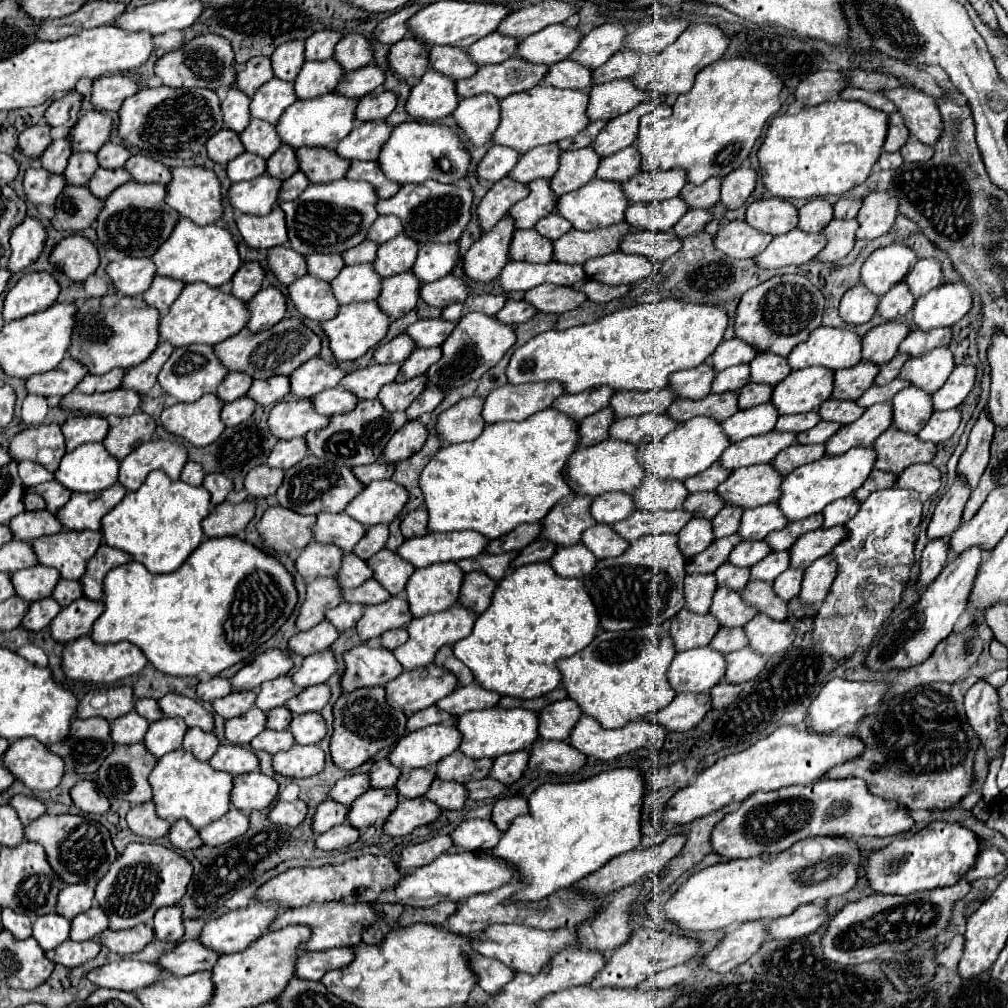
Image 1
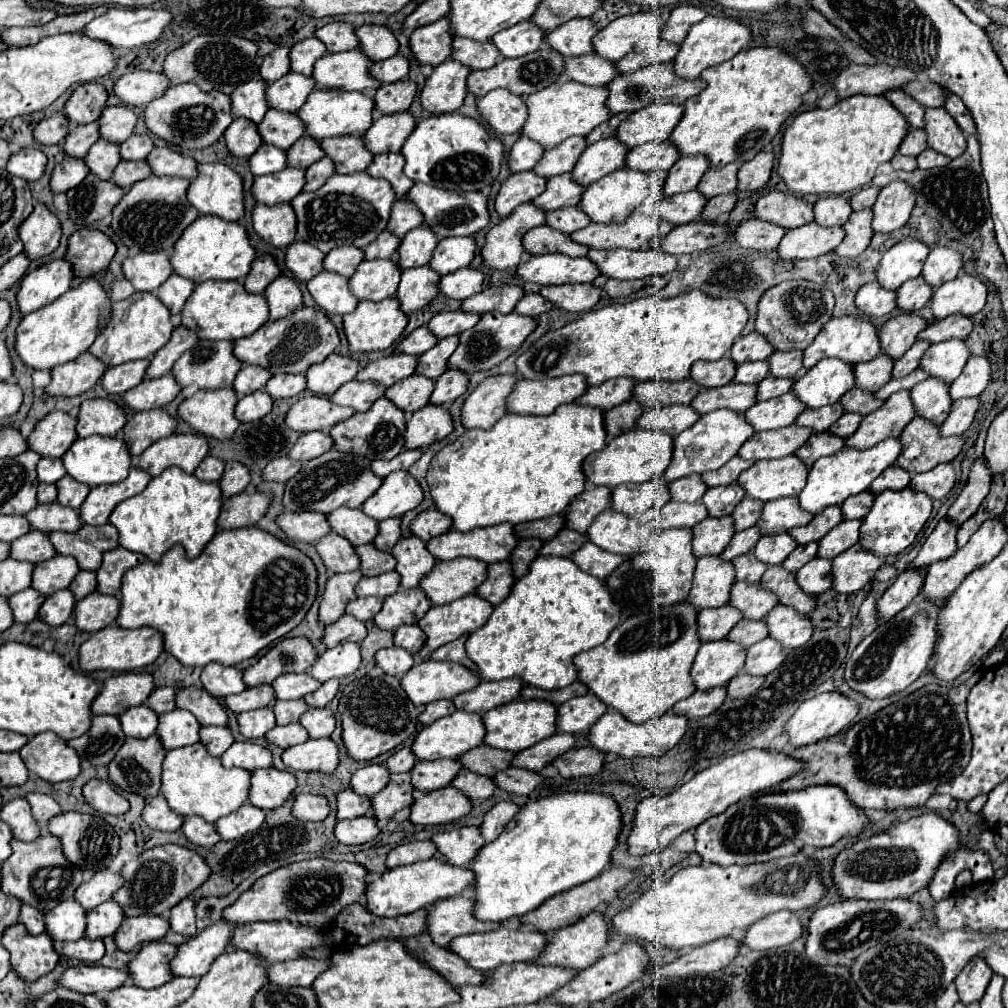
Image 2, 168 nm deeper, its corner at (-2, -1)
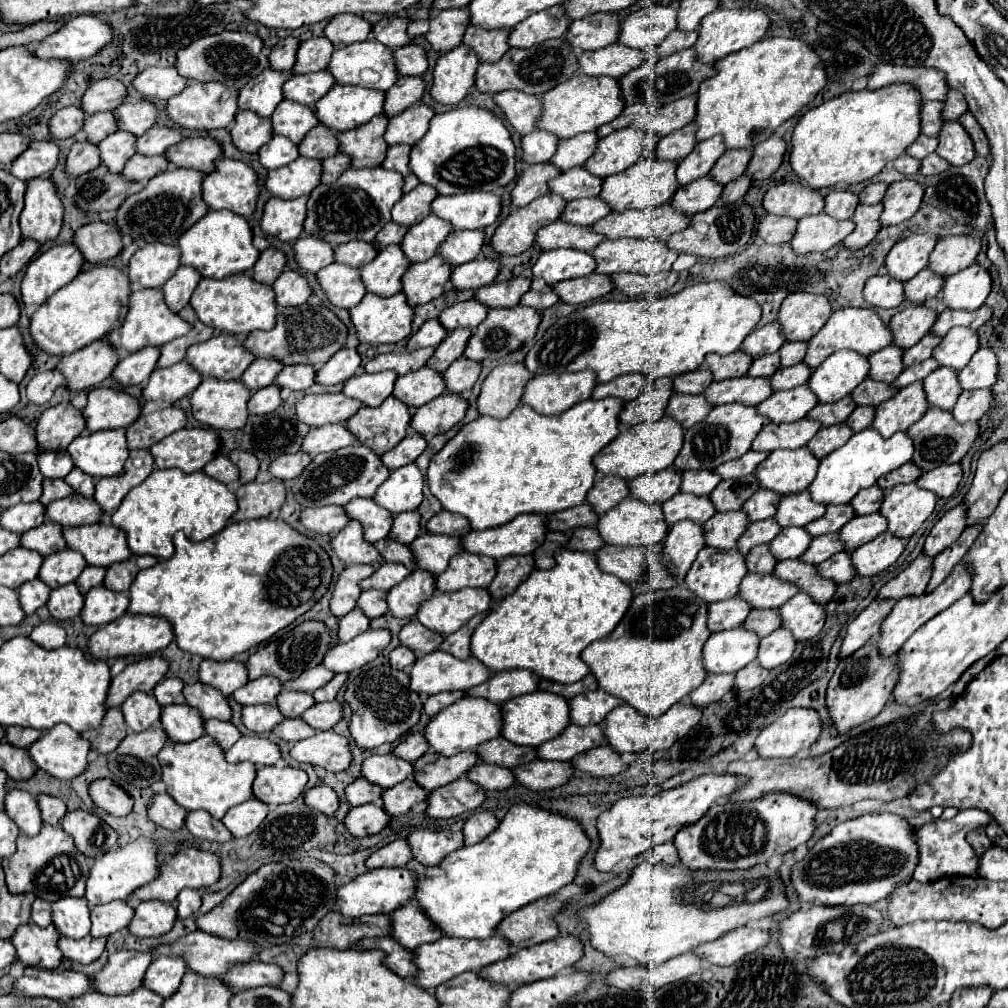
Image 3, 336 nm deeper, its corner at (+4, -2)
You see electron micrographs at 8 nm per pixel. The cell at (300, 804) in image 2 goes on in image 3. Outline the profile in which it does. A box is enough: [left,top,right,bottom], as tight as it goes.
[304,786,340,816]

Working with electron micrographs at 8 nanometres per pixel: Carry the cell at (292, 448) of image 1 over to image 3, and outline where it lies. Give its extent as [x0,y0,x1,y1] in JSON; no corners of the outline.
[302,424,356,456]

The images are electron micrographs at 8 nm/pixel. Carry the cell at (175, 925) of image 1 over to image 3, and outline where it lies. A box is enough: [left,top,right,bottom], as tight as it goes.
[176,888,202,918]

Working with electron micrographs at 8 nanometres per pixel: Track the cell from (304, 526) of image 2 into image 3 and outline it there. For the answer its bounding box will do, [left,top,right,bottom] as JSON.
[300,506,350,536]

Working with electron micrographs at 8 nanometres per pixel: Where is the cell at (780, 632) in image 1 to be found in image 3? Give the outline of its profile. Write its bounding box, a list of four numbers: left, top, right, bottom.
[780,592,826,642]

